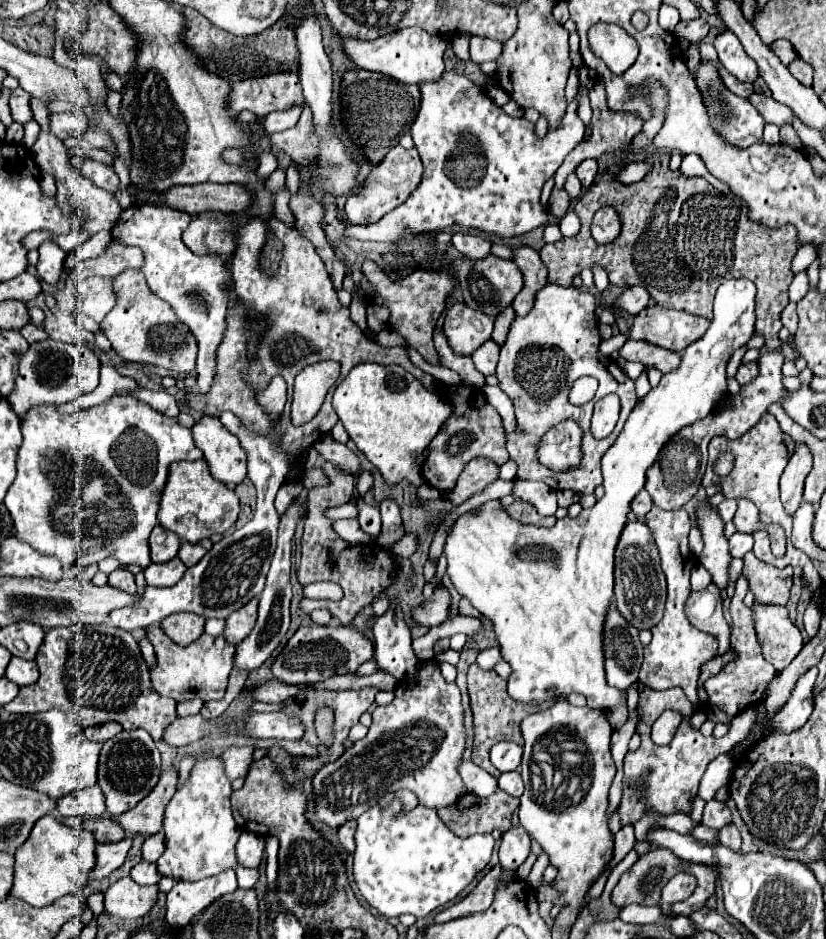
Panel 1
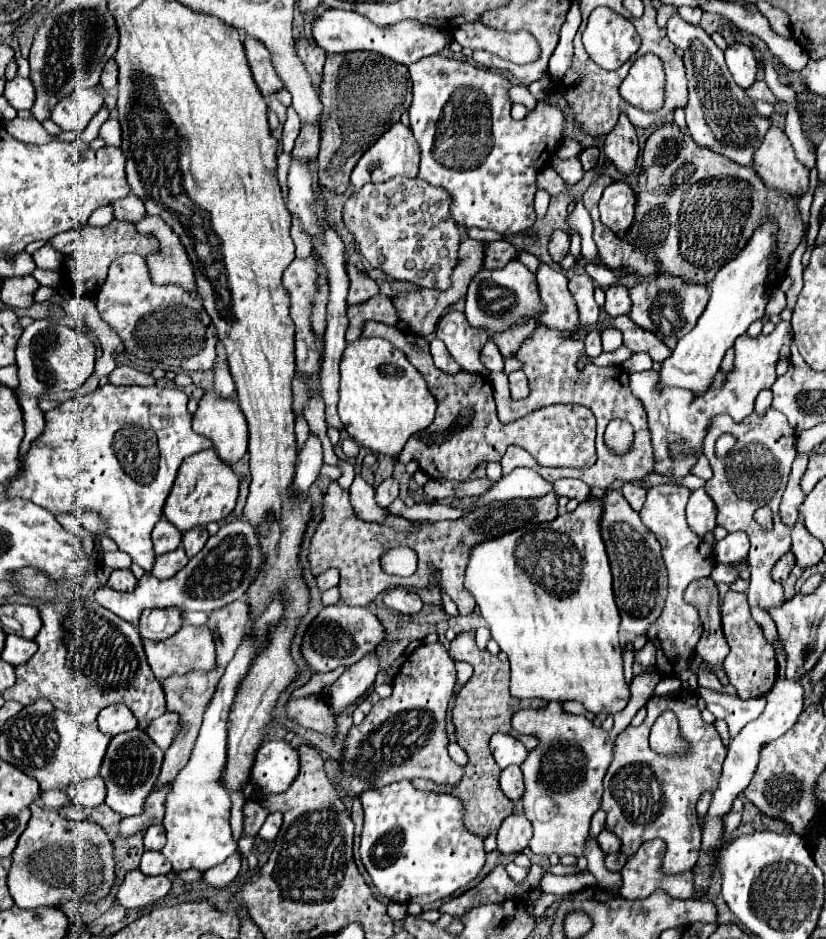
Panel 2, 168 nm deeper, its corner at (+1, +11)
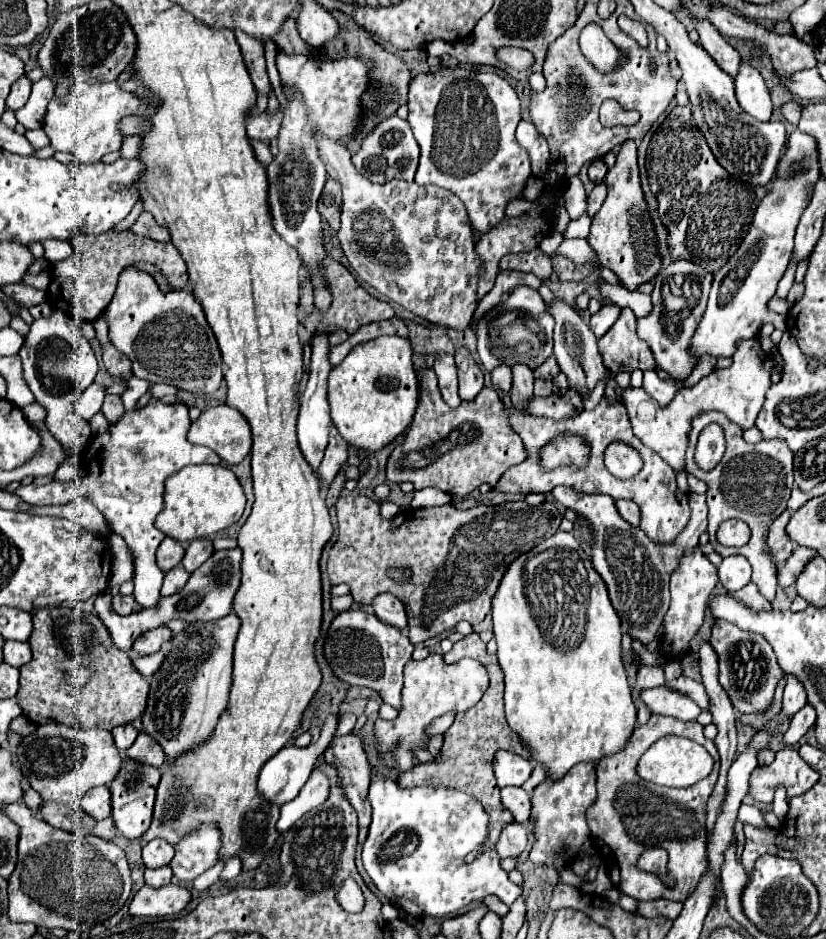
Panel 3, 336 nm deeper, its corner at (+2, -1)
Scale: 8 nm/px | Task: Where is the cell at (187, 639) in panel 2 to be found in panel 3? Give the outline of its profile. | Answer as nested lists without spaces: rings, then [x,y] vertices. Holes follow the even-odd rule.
[[[132,649],[128,651],[128,655],[130,655],[130,661],[134,663],[134,669],[144,677],[152,677],[166,657],[164,651],[152,653],[152,655],[132,655]]]

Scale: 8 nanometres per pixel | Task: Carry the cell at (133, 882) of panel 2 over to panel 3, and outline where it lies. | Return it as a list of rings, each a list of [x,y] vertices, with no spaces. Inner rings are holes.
[[[144,885],[130,903],[130,915],[138,917],[166,917],[186,909],[192,893],[182,885],[164,885],[152,889]]]

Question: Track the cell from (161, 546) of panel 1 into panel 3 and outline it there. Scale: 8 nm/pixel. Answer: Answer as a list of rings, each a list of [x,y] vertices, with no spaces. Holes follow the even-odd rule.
[[[166,537],[162,541],[162,547],[158,547],[158,553],[156,553],[158,567],[164,573],[168,573],[172,567],[176,567],[182,561],[182,557],[184,557],[184,547],[178,541],[170,539],[170,537]]]

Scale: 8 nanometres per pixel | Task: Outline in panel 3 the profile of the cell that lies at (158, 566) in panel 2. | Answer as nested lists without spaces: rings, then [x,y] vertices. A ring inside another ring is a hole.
[[[182,565],[168,571],[166,577],[164,577],[164,585],[162,585],[162,597],[178,593],[188,583],[188,579],[190,579],[190,573]]]

